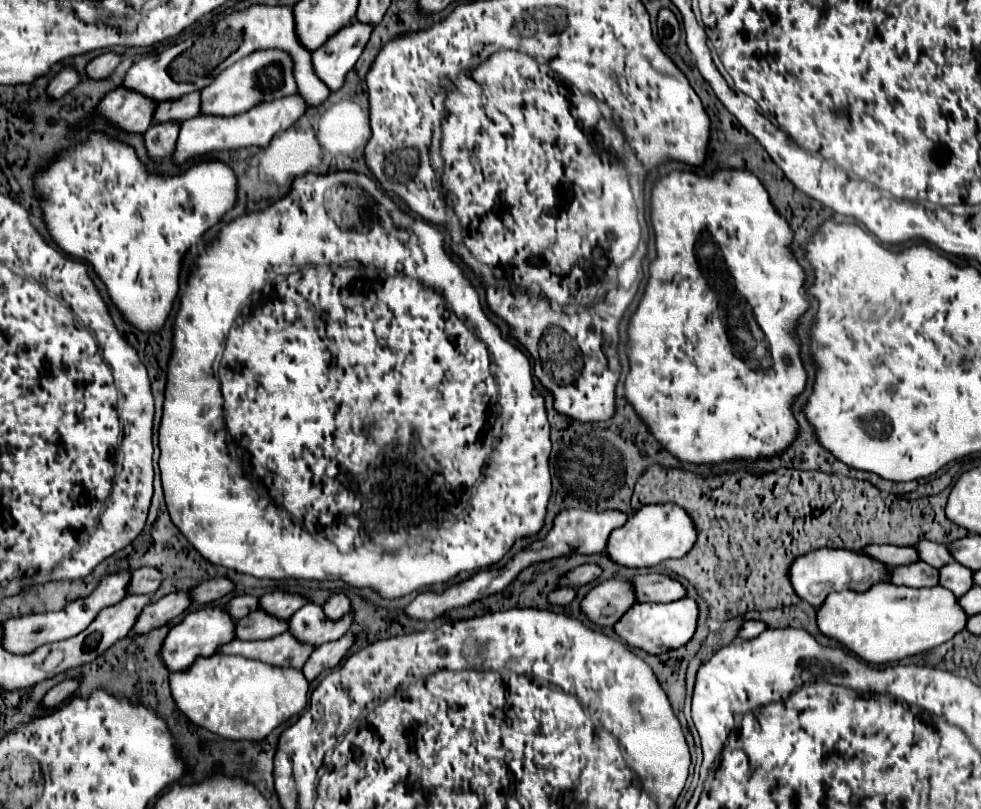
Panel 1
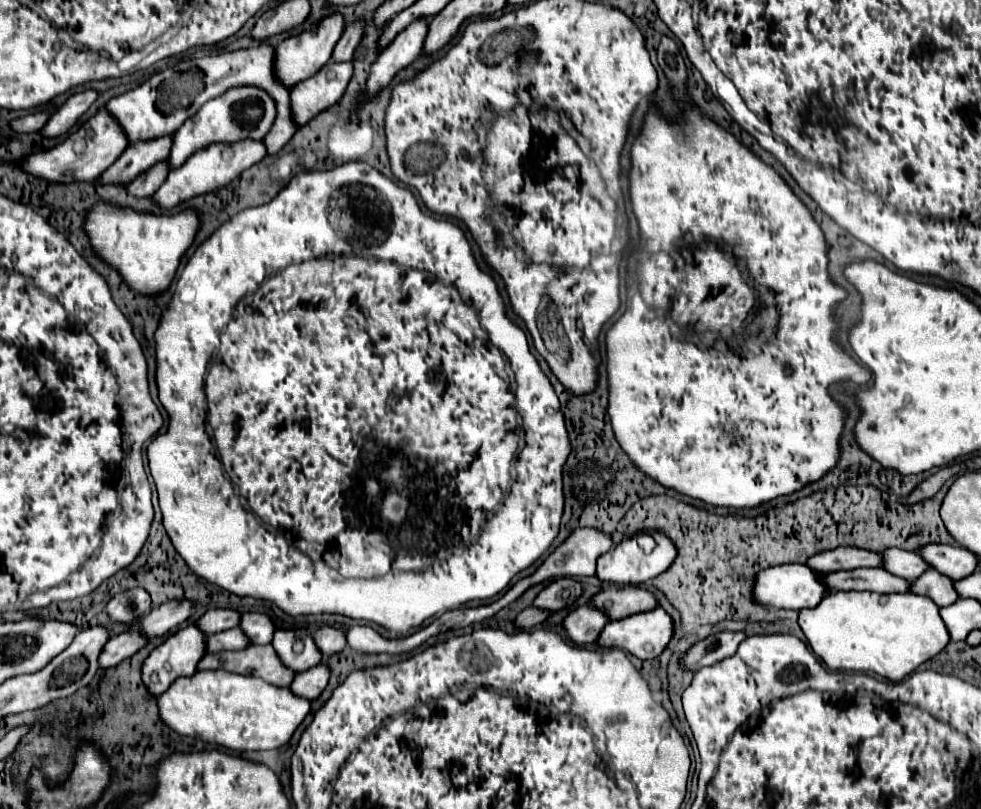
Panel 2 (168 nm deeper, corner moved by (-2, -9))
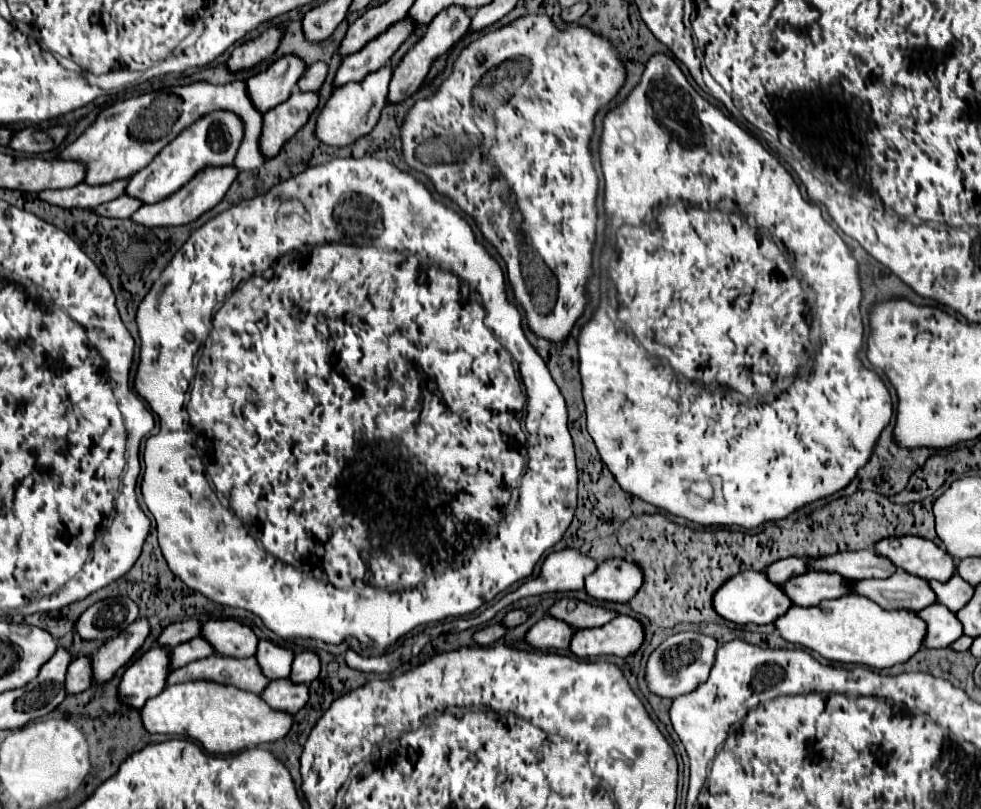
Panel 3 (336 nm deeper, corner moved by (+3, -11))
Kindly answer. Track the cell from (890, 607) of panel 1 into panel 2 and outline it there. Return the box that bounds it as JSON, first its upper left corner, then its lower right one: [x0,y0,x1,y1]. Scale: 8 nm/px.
[798,591,950,681]

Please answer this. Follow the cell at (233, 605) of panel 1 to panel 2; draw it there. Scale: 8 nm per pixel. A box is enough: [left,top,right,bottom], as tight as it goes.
[198,609,242,635]

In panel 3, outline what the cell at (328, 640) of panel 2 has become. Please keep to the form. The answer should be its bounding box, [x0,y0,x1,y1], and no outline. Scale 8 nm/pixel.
[291,651,321,685]

